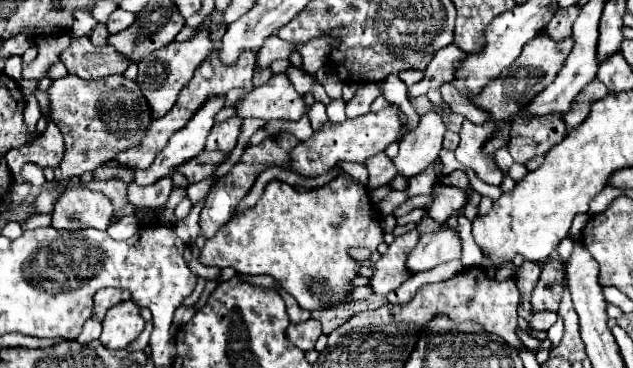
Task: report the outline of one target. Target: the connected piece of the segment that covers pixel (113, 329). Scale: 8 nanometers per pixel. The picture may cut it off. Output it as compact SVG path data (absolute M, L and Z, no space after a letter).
M123 301L107 311L99 341L107 349L125 349L145 327L139 307L133 301Z

